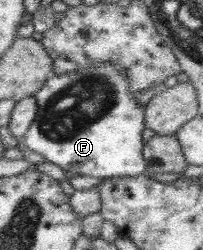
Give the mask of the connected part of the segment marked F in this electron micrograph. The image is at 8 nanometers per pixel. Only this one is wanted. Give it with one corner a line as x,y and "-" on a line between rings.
94,62
94,65
90,66
90,69
82,72
70,72
68,74
54,75
45,83
44,87
38,91
36,95
38,102
38,115
34,120
34,123
30,126
28,133
23,139
24,145
29,149
42,155
46,161
52,162
59,166
63,171
68,171
70,174
88,175
92,177
102,178
114,178
114,177
126,177
126,175
142,175
146,174
149,168
149,163
146,162
144,155
144,147
147,139
144,139
144,131
146,131
146,107
147,105
140,105
140,99
137,95
130,90
130,80
128,80
128,74
124,74
114,62

